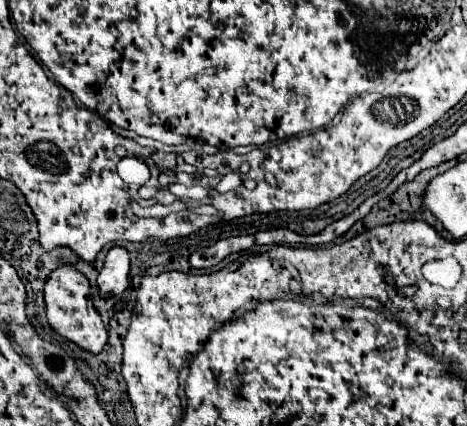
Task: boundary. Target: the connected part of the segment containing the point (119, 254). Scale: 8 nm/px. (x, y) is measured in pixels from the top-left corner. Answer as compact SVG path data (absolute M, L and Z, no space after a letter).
M111 247L105 257L105 265L97 277L99 293L103 297L123 293L129 287L129 269L129 251L125 247Z

